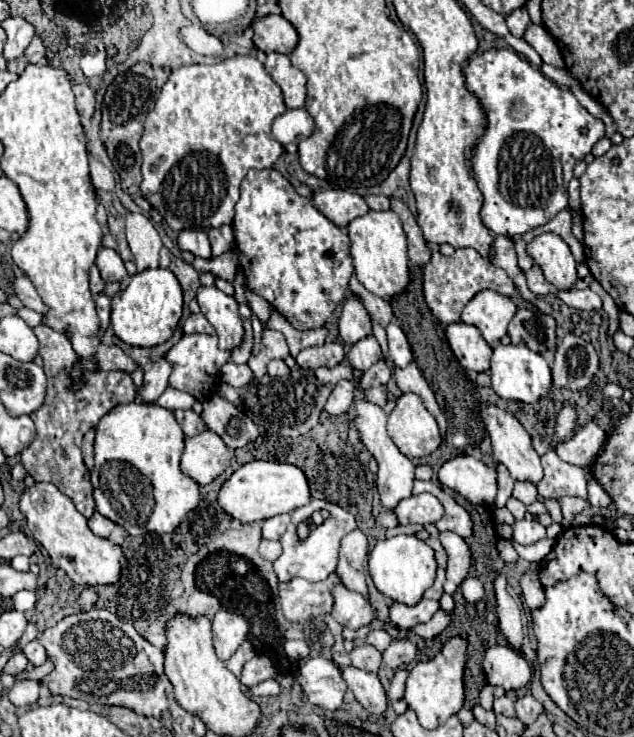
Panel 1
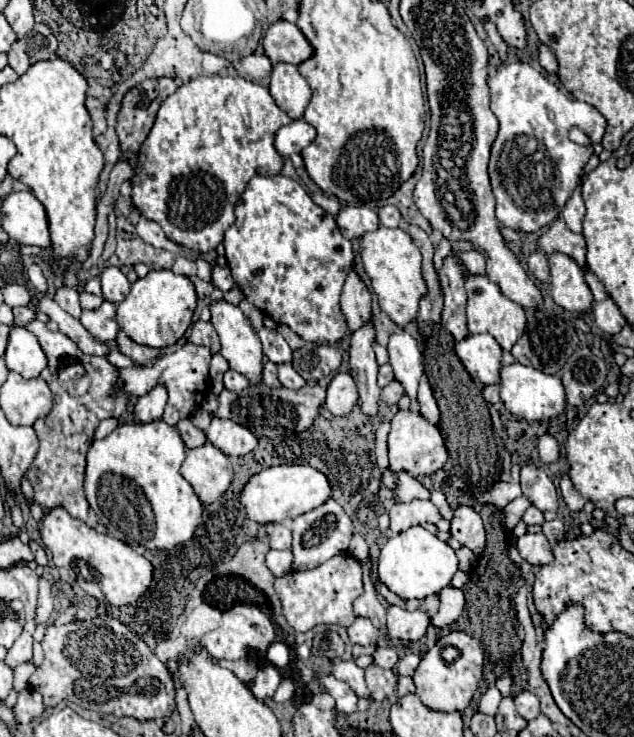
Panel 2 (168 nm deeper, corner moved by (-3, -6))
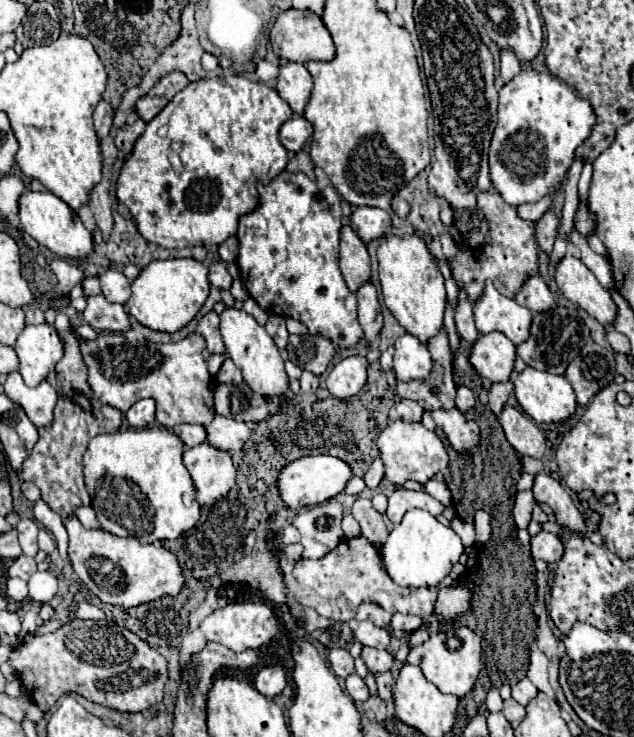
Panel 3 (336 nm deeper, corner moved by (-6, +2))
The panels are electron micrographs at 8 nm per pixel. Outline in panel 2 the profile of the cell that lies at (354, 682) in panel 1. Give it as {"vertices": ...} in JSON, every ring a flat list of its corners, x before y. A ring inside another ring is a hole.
{"vertices":[[353,660,349,662,337,662,333,666,333,672,331,672,337,680,343,680,351,686,351,690,359,696,359,698,369,698,371,692,367,690,365,686,365,670,359,668]]}

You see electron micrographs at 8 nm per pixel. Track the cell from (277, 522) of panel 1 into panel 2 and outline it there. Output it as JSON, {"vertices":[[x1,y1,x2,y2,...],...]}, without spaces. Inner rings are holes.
{"vertices":[[273,524,269,532,269,544,275,550,289,550,291,548,291,530,287,524]]}

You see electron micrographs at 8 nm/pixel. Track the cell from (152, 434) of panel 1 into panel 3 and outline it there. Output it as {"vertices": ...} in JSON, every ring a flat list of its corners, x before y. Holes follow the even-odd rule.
{"vertices":[[150,426,140,430,126,428,114,434,96,436,84,454,84,476,100,528,116,536,124,536,126,530,128,536,138,538,142,544,174,540,182,532,190,530,200,518,200,504,196,502,192,478,186,466,182,464,182,448,182,440,162,426]]}

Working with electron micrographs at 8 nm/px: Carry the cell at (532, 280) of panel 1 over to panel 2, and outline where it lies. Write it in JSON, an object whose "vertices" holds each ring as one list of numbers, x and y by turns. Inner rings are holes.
{"vertices":[[533,252,533,254,529,256,527,266,529,266,531,276,533,276,537,282,541,282,541,284,543,284,543,282,549,282,549,280,551,280,551,274,549,274,549,264,547,264,545,254,541,254,541,252]]}

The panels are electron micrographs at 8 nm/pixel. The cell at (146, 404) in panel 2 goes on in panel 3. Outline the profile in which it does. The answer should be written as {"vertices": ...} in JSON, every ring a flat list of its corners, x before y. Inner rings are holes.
{"vertices":[[138,400,136,404,130,406,130,410,126,412,126,420,130,424,130,428,146,428,154,424,154,410,156,404,154,400]]}

